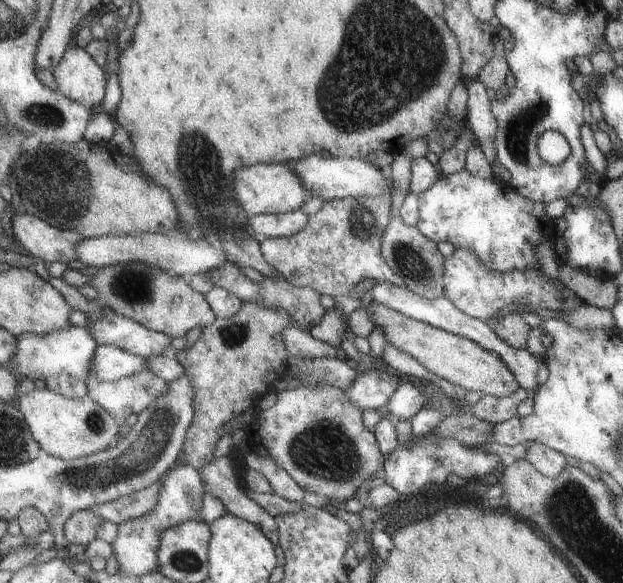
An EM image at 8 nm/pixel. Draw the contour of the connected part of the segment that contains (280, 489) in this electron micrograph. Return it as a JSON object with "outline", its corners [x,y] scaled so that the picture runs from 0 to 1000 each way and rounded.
{"outline":[[[396,775],[390,782],[390,789],[393,789],[393,799],[400,806],[419,810],[432,823],[432,830],[438,837],[438,847],[448,847],[448,851],[454,851],[454,854],[461,854],[467,861],[486,861],[490,837],[461,806],[445,799],[441,789],[435,789],[432,782],[419,786],[419,782],[403,779],[403,775]]]}

